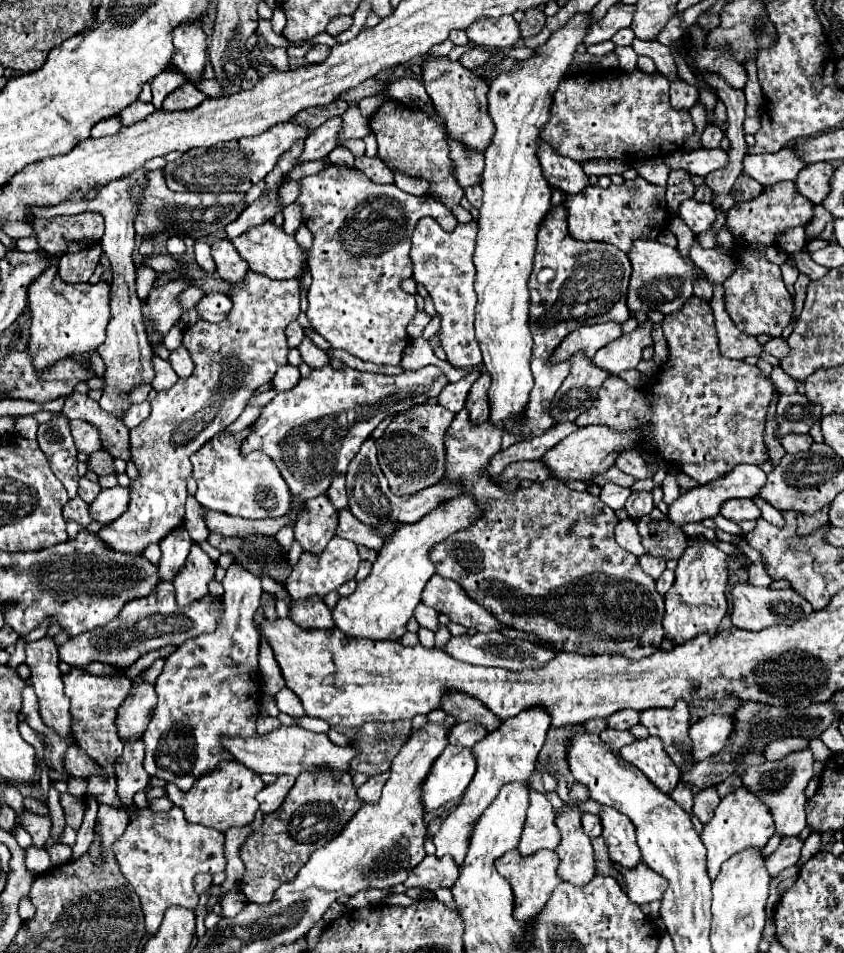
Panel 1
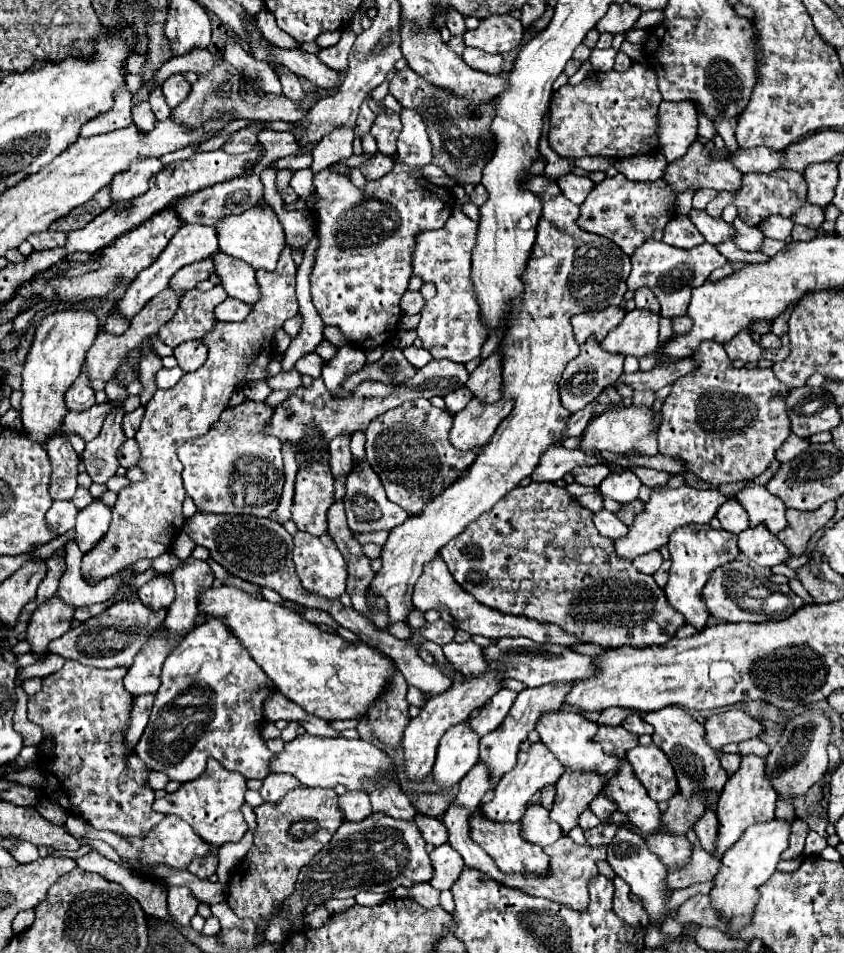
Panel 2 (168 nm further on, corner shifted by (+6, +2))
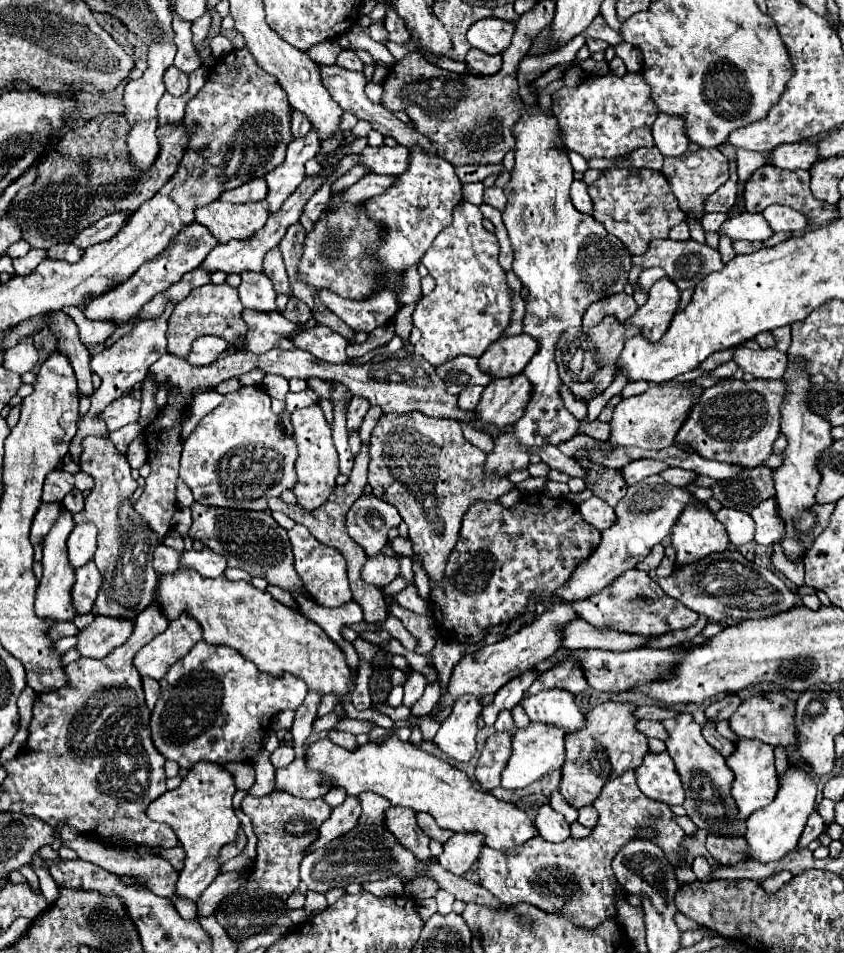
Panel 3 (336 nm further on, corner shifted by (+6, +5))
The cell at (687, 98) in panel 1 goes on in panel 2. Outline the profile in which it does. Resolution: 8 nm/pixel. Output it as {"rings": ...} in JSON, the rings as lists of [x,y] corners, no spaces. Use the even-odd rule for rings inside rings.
{"rings":[[[663,101],[657,115],[659,145],[665,159],[671,163],[683,157],[689,145],[697,139],[697,111],[695,105]]]}

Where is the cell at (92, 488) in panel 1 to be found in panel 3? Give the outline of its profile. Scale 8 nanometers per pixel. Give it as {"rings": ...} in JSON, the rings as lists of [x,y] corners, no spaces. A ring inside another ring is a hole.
{"rings":[[[73,488],[67,496],[65,496],[65,500],[63,500],[63,506],[71,512],[71,514],[75,514],[75,512],[81,512],[83,510],[83,506],[85,506],[85,498],[83,498],[83,494],[77,490],[77,488]]]}

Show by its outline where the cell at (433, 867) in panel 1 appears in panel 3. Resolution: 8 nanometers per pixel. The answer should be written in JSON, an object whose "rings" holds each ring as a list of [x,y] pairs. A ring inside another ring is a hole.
{"rings":[[[453,834],[449,842],[443,844],[443,854],[437,860],[445,870],[463,876],[475,864],[481,848],[481,834]]]}

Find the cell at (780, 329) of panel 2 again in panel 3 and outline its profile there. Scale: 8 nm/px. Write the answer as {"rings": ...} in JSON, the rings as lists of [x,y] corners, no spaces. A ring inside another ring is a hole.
{"rings":[[[789,326],[777,328],[777,330],[773,330],[773,336],[777,340],[777,350],[787,352],[787,348],[791,346],[791,328]]]}

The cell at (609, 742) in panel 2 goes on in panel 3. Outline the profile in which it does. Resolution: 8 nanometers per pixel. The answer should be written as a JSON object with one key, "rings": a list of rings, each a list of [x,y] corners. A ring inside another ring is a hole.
{"rings":[[[605,702],[587,712],[587,726],[565,736],[565,764],[561,778],[561,796],[569,806],[581,810],[583,806],[593,804],[603,784],[621,776],[625,770],[633,770],[643,762],[643,756],[649,752],[647,736],[635,730],[637,718],[633,716],[635,704],[615,704]]]}

